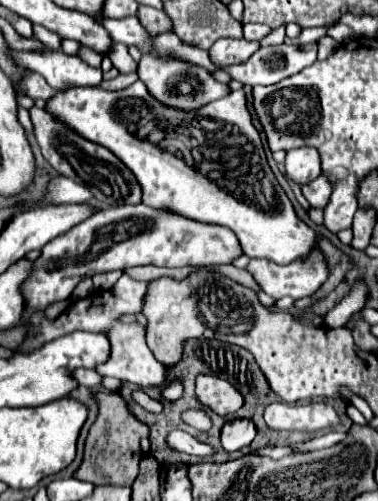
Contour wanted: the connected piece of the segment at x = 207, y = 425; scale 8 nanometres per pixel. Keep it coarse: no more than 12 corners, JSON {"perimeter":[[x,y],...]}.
{"perimeter":[[203,409],[185,411],[183,421],[199,431],[211,429]]}

